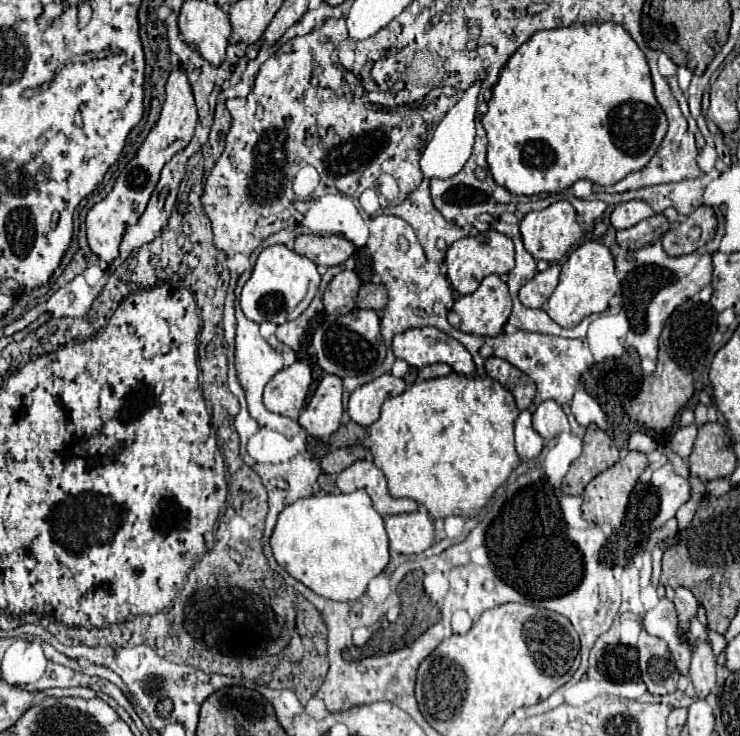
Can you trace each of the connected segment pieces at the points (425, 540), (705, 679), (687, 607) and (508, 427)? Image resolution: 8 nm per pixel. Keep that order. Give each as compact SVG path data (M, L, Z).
M424 509L386 519L390 549L402 555L424 553L434 541L434 523Z
M696 639L690 661L690 677L700 699L704 699L716 685L716 655L708 641Z
M678 587L676 589L676 597L674 597L674 605L676 605L678 617L680 617L682 631L688 631L688 621L696 615L696 607L698 607L696 597L690 593L690 589Z
M452 371L446 377L414 383L398 397L386 399L380 419L368 427L374 465L386 475L392 497L414 499L436 519L450 515L470 519L486 507L494 491L506 483L520 463L514 449L514 419L518 413L514 395L492 377L466 377Z

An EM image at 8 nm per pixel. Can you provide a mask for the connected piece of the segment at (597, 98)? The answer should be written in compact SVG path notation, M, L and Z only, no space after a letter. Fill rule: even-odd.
M592 23L592 25L570 25L550 31L538 31L532 35L528 43L524 43L506 63L500 73L498 83L492 89L492 99L488 101L488 113L482 117L482 125L488 133L488 169L494 181L506 187L514 195L538 195L538 193L554 193L572 187L578 179L588 179L598 185L614 185L626 175L644 169L654 153L660 149L660 143L666 135L668 121L654 97L654 85L650 79L650 67L646 55L636 45L636 41L626 33L626 29L618 23Z

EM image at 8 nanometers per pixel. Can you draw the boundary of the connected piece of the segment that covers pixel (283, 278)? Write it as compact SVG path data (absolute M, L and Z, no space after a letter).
M272 245L260 253L252 277L246 281L242 289L240 307L244 315L256 323L272 321L276 325L282 325L290 319L296 319L300 313L308 309L310 301L318 291L318 285L320 273L308 257L302 257L284 245Z

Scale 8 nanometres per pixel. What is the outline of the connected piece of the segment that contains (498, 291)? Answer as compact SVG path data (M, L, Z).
M488 275L480 287L470 293L470 295L462 295L460 299L456 299L454 307L448 313L448 321L452 327L456 327L458 331L464 333L474 333L474 335L500 335L508 317L512 311L512 301L510 301L510 293L508 293L508 285L498 277L498 275Z

